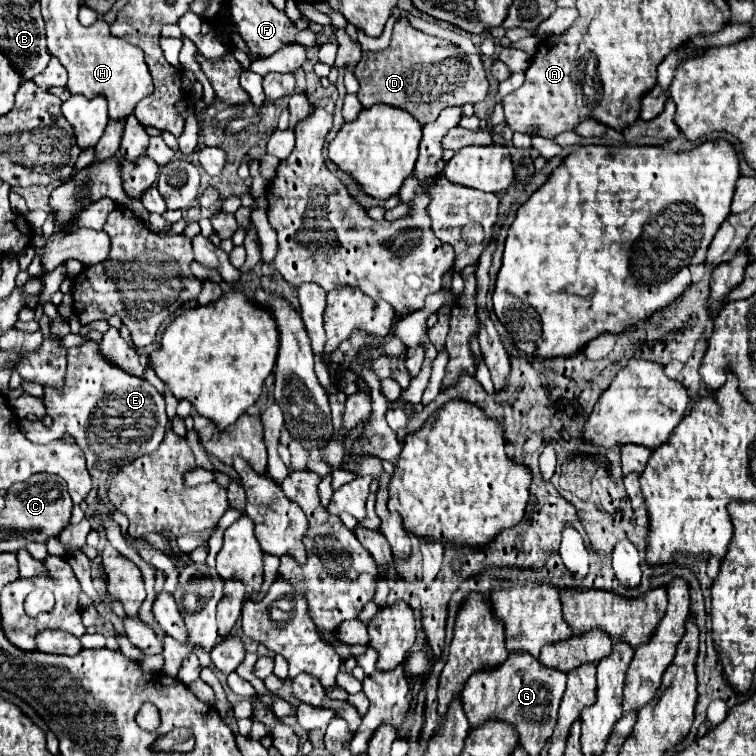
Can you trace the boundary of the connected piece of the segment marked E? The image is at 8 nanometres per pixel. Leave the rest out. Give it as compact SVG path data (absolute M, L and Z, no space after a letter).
M85 340L81 346L67 350L65 384L63 388L45 388L43 404L47 408L47 414L51 416L51 426L44 426L38 419L30 421L24 418L19 421L19 425L25 436L33 443L44 445L69 434L71 438L75 438L77 446L83 450L87 468L99 468L99 470L121 468L125 464L131 464L135 458L143 454L155 452L161 440L165 438L165 430L169 422L165 416L165 398L145 378L129 376L127 372L121 372L121 368L113 368L109 360L101 360L99 344L93 340Z

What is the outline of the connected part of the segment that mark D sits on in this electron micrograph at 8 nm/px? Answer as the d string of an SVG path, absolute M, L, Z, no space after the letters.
M407 20L395 24L387 50L363 52L353 74L361 84L357 96L363 108L371 108L371 104L389 104L409 112L421 126L435 122L443 108L477 104L489 92L489 80L477 54L465 54L447 40L427 36L415 30Z

